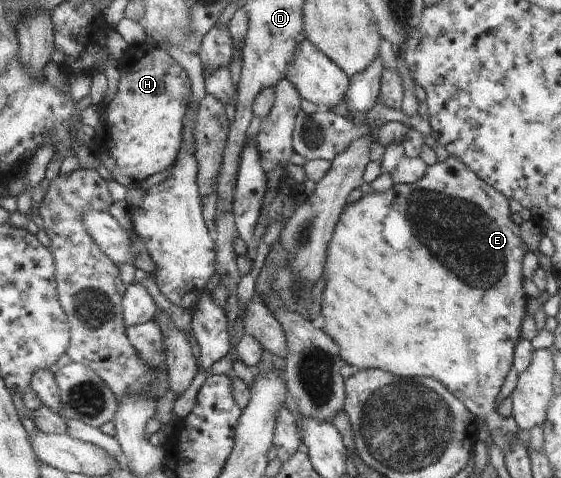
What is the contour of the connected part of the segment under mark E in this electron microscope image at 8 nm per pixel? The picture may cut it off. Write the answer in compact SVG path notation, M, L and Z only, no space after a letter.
M450 156L445 162L436 162L434 165L428 166L426 168L426 173L422 176L421 179L415 181L414 183L407 184L396 184L391 188L391 190L386 193L379 193L377 191L371 192L371 194L363 195L358 201L355 203L350 203L346 206L346 209L343 211L342 218L337 223L333 240L330 242L328 246L328 257L326 262L326 268L324 269L325 276L325 288L322 294L322 304L321 304L321 324L324 331L337 342L340 346L340 355L343 360L353 366L356 366L359 371L369 370L369 369L383 369L384 371L390 372L391 374L401 376L403 378L421 378L421 377L431 377L439 380L439 382L443 382L445 386L453 394L458 395L460 399L465 403L467 410L471 411L471 414L474 414L479 420L483 420L485 422L484 426L487 427L489 431L489 436L491 437L491 442L501 450L501 452L507 452L507 450L511 450L511 442L515 440L515 436L517 436L516 432L518 430L518 426L515 422L512 421L502 421L499 414L495 412L495 404L493 404L493 400L495 400L495 396L497 396L497 392L499 392L499 388L501 388L501 384L503 384L503 380L505 380L505 376L507 376L507 372L509 372L509 368L511 368L511 356L514 356L513 346L515 346L515 342L519 340L519 324L521 324L521 318L523 318L523 312L525 312L525 294L523 294L523 288L521 288L521 258L525 252L527 252L527 246L523 244L523 240L519 238L519 226L515 226L513 222L511 222L511 214L509 214L509 208L507 208L507 197L500 191L496 191L494 187L490 184L483 182L483 179L480 179L478 175L474 173L467 167L464 162L461 162L459 158L455 158L454 156Z

